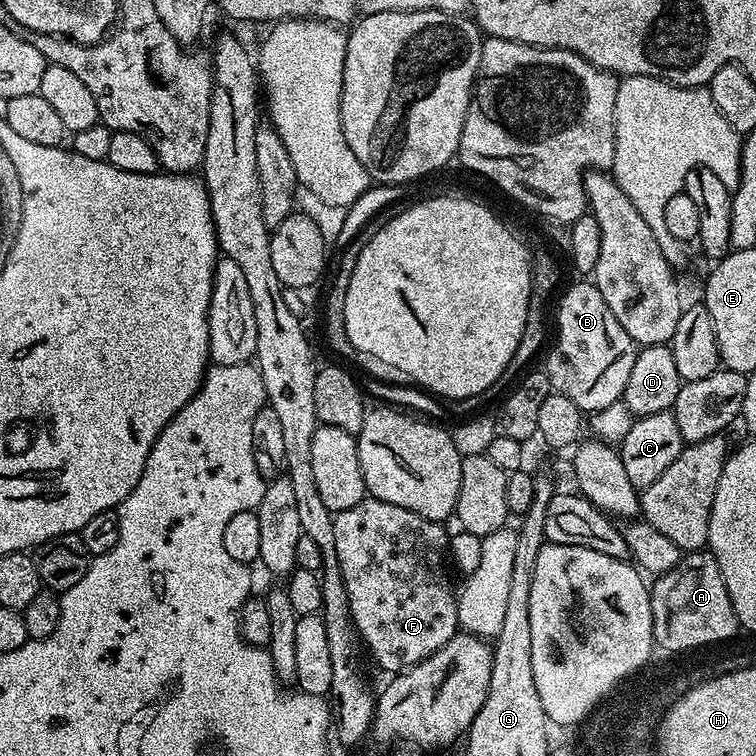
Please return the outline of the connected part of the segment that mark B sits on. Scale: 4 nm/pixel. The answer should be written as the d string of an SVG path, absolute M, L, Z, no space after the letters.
M595 283L572 284L566 288L560 300L560 313L556 316L560 337L552 349L547 349L546 371L553 389L570 398L581 412L601 412L606 406L621 403L638 345L626 330L622 330Z

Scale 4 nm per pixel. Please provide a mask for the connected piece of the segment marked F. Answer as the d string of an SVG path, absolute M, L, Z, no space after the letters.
M371 498L358 502L358 506L350 506L350 510L335 513L332 517L332 525L334 526L334 550L338 554L338 566L342 570L342 578L346 582L346 594L350 598L352 621L356 623L356 631L366 647L367 653L369 650L376 658L377 664L385 668L388 674L395 674L403 672L406 668L414 667L418 662L430 658L430 654L442 650L442 646L446 646L446 642L450 642L450 638L456 635L461 627L458 618L458 606L456 605L457 593L454 588L452 592L452 584L448 581L448 572L444 569L444 560L446 564L446 557L450 552L449 529L444 529L445 525L441 521L427 520L402 506L394 506L390 502L382 502Z

